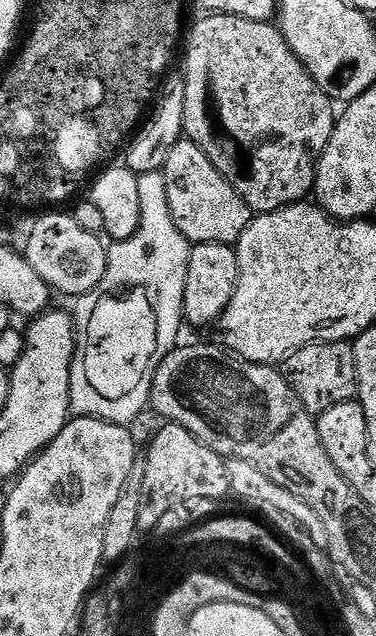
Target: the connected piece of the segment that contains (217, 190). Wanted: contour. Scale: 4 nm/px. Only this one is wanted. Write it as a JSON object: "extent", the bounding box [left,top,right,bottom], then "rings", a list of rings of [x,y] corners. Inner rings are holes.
{"extent":[162,138,254,245],"rings":[[[181,138],[178,146],[170,150],[162,169],[166,182],[166,202],[170,202],[170,218],[182,230],[189,244],[235,245],[242,238],[246,226],[254,218],[252,207],[230,186],[228,179],[206,158],[206,154],[193,141]]]}

